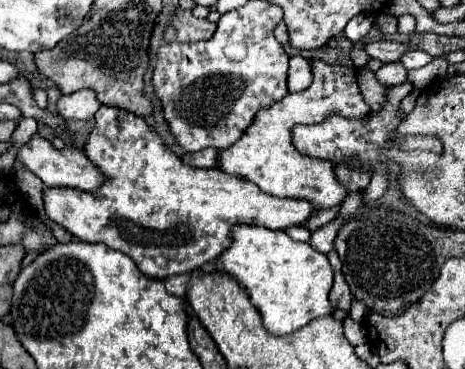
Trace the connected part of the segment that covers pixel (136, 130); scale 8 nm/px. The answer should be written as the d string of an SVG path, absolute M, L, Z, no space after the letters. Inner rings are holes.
M102 106L96 112L96 126L86 138L84 152L88 160L104 174L104 184L94 192L74 188L46 188L42 194L46 216L82 242L100 242L108 248L128 254L140 272L158 280L164 280L172 274L192 272L218 258L230 246L228 232L232 224L258 224L272 230L286 230L288 226L306 222L314 212L308 202L272 198L270 194L264 194L256 184L238 176L224 174L216 168L184 166L180 158L164 146L162 138L154 134L142 118L122 108Z

